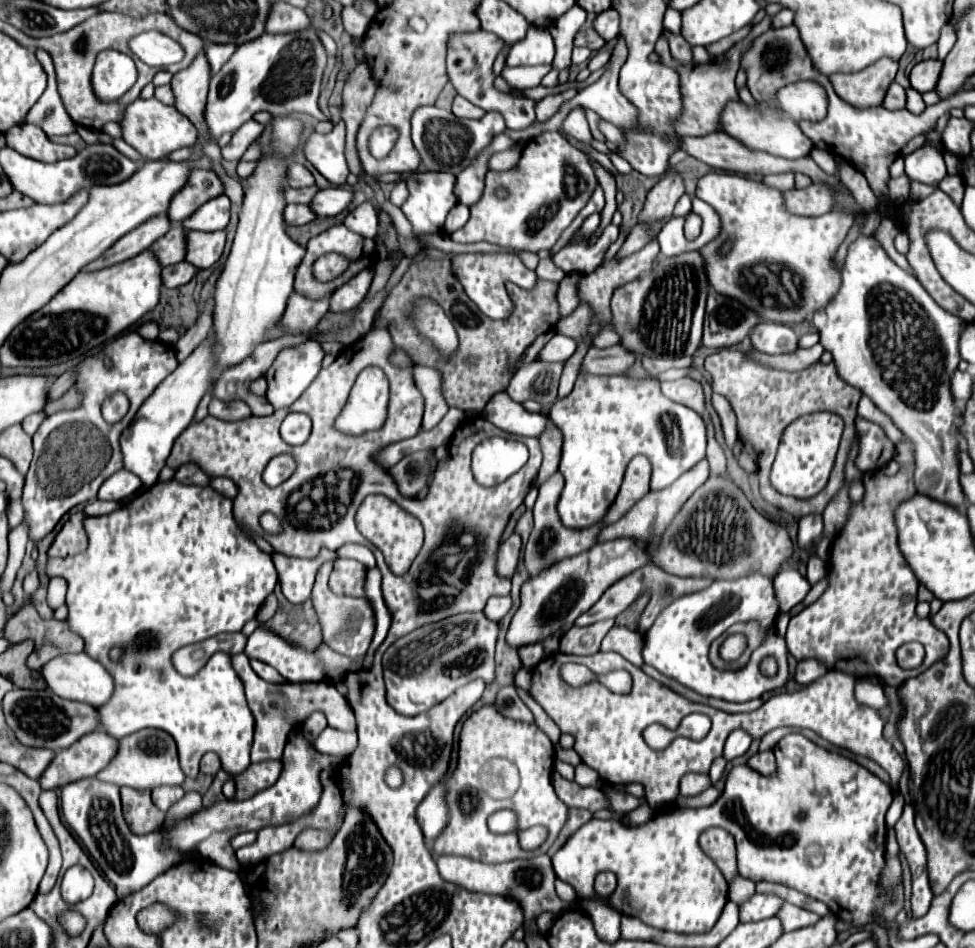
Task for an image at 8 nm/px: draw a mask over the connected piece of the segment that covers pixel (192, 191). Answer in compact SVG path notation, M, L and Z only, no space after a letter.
M194 169L190 173L190 181L186 181L186 189L180 189L174 195L174 201L170 201L168 217L172 223L188 219L202 203L206 203L210 197L222 195L222 183L220 179L206 169Z

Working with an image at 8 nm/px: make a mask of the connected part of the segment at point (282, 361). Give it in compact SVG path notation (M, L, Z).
M308 339L302 345L286 347L274 359L274 365L266 373L268 391L266 399L274 409L290 407L300 393L314 381L322 367L322 347L318 341Z

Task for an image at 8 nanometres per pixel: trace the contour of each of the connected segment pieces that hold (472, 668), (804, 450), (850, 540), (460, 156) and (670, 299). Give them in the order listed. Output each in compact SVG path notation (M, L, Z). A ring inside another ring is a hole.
M474 613L474 617L470 619L476 619L474 633L466 641L462 641L462 645L456 645L446 653L442 653L440 657L432 659L430 665L424 667L420 673L412 673L408 644L424 639L424 627L400 637L386 649L382 657L382 665L384 665L384 681L386 681L386 701L392 709L396 709L402 715L420 715L430 707L438 705L440 701L444 701L448 695L452 695L458 687L466 685L470 679L482 677L486 683L494 679L494 645L498 637L498 623L486 619L484 613Z
M810 413L806 417L798 417L798 421L792 421L786 427L786 433L782 433L778 455L772 465L770 481L774 489L778 489L782 495L800 499L808 499L820 493L832 471L842 427L844 421L836 413Z
M902 439L896 445L894 459L900 463L900 471L896 475L884 475L884 473L864 473L864 497L860 503L852 503L848 519L844 527L834 537L830 555L828 555L828 587L826 591L804 611L794 615L788 623L786 633L786 645L788 653L796 661L804 659L818 659L828 671L842 671L848 675L854 675L858 679L866 677L878 677L884 681L884 685L898 687L910 677L918 677L924 673L930 665L940 661L948 653L948 637L932 625L930 619L920 619L916 615L916 591L918 591L918 579L914 577L912 569L904 561L900 549L898 549L898 535L894 525L894 509L904 499L910 499L916 493L914 487L914 451L912 443L908 439ZM908 641L918 641L926 647L924 663L918 669L906 671L896 665L896 649Z
M430 105L416 109L412 115L412 141L428 171L448 171L456 175L476 157L478 151L482 151L492 141L494 135L502 131L504 131L504 121L500 113L486 113L480 121L458 119L458 117L448 119L448 113L444 109Z
M698 251L678 257L660 257L648 275L618 287L612 295L610 309L620 345L638 355L662 359L678 359L696 353L702 339L706 297L708 281Z

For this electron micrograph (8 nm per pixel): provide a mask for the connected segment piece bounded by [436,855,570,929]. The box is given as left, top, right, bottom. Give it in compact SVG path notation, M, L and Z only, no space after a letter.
M444 855L444 857L438 857L436 863L438 863L438 873L444 881L450 881L454 885L462 885L464 889L470 889L476 893L514 897L522 905L522 911L524 911L524 925L522 925L524 929L526 929L526 925L536 921L536 917L544 911L560 915L562 911L570 909L570 903L558 901L558 895L554 891L556 875L554 875L548 855L538 855L532 859L516 859L516 861L502 863L502 865L486 865L486 863L468 859L468 857Z

